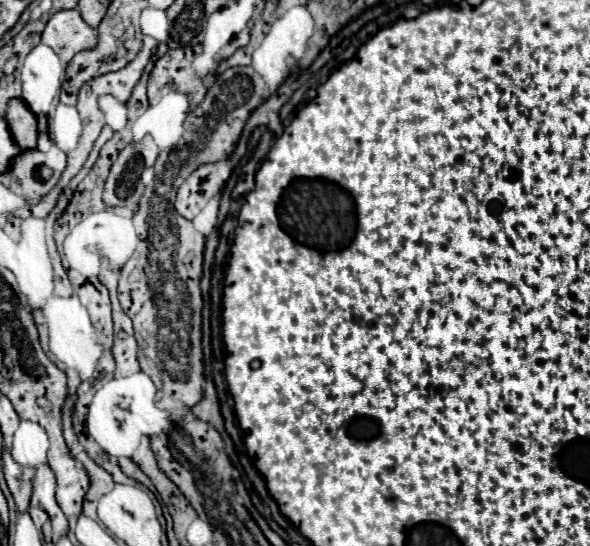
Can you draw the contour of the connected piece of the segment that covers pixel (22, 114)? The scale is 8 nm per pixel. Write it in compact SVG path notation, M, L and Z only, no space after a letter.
M10 100L6 122L10 126L10 132L20 146L20 150L32 150L36 148L38 140L38 128L36 128L36 116L30 112L30 108L22 100Z

